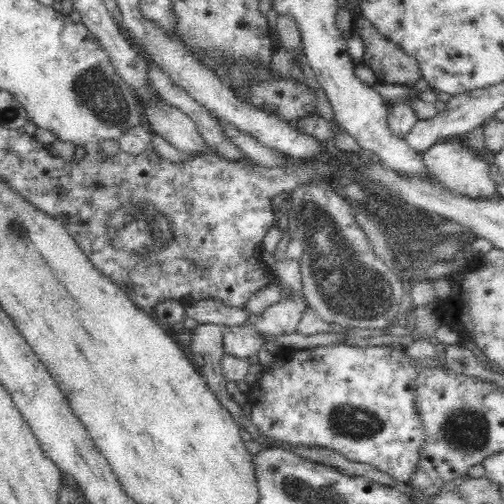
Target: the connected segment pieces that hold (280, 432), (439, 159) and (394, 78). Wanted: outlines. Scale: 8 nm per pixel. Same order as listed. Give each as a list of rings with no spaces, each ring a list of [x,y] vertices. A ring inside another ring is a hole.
[[[338,344],[338,346],[320,346],[308,349],[299,349],[290,352],[290,356],[286,358],[286,362],[280,368],[270,368],[268,372],[264,372],[264,376],[252,386],[250,392],[250,404],[247,407],[248,420],[251,420],[263,436],[270,438],[277,447],[280,444],[289,444],[293,448],[298,446],[318,446],[319,448],[328,448],[334,450],[338,454],[342,454],[352,462],[363,462],[375,466],[378,470],[385,472],[400,482],[408,483],[412,478],[418,460],[420,460],[421,449],[426,445],[426,431],[422,420],[418,417],[416,411],[416,386],[417,386],[418,369],[411,364],[411,360],[404,352],[393,350],[393,346],[348,346],[348,344]]]
[[[438,141],[425,151],[421,152],[426,169],[430,174],[456,194],[463,194],[471,199],[484,200],[494,196],[497,183],[492,180],[490,163],[486,155],[478,154],[469,149],[464,142]]]
[[[357,13],[352,23],[353,34],[362,38],[364,54],[360,62],[368,65],[374,72],[377,81],[409,86],[414,89],[415,83],[422,78],[418,63],[412,56],[408,56],[398,44],[394,44],[378,32],[378,29],[361,14]]]

